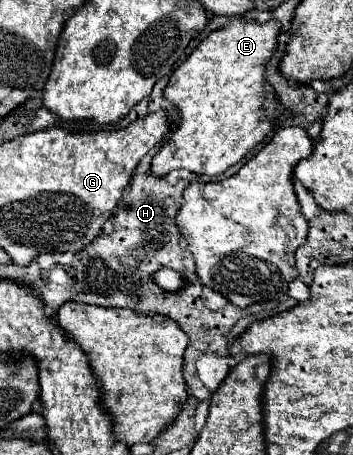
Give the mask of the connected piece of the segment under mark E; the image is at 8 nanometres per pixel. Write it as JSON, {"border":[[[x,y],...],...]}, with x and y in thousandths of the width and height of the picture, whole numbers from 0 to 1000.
{"border":[[[663,42],[640,59],[601,68],[538,121],[533,130],[487,160],[476,187],[465,191],[465,213],[510,244],[510,275],[487,292],[476,323],[470,314],[431,349],[431,385],[465,389],[493,371],[527,371],[555,385],[623,385],[657,363],[680,358],[697,336],[708,336],[771,284],[782,253],[799,248],[788,231],[782,200],[759,178],[748,178],[748,138],[765,130],[788,95],[793,55],[759,46],[731,55],[697,42]]]}

